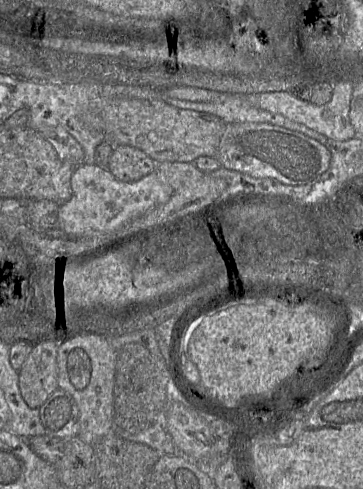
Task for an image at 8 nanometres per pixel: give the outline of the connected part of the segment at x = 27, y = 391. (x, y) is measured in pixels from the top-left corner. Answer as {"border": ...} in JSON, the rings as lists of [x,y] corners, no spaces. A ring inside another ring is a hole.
{"border":[[[45,340],[33,348],[18,371],[22,398],[32,409],[39,409],[59,389],[57,350],[59,342]]]}

